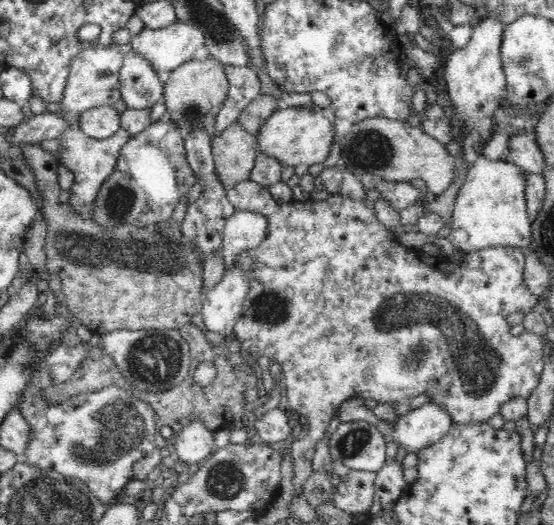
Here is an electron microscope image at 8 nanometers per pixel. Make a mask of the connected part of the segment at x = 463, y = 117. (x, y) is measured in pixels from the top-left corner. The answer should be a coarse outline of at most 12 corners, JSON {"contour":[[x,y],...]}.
{"contour":[[482,18],[450,54],[444,81],[456,140],[487,144],[505,97],[505,24]]}

